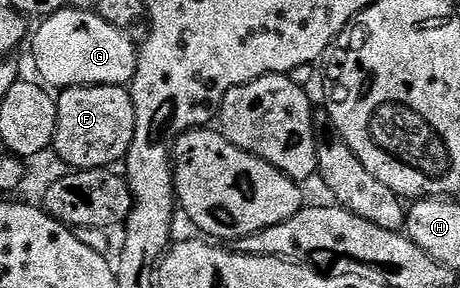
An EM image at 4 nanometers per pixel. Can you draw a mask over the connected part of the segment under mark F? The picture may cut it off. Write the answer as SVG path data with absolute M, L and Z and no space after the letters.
M68 87L60 90L55 104L57 109L57 129L53 151L59 154L63 163L68 163L68 168L88 171L94 167L110 168L115 162L126 160L127 150L133 141L135 132L135 110L131 100L130 90L121 87Z

